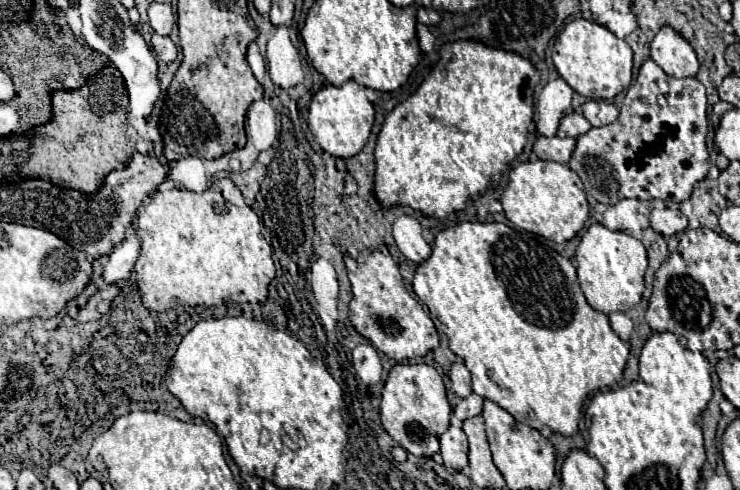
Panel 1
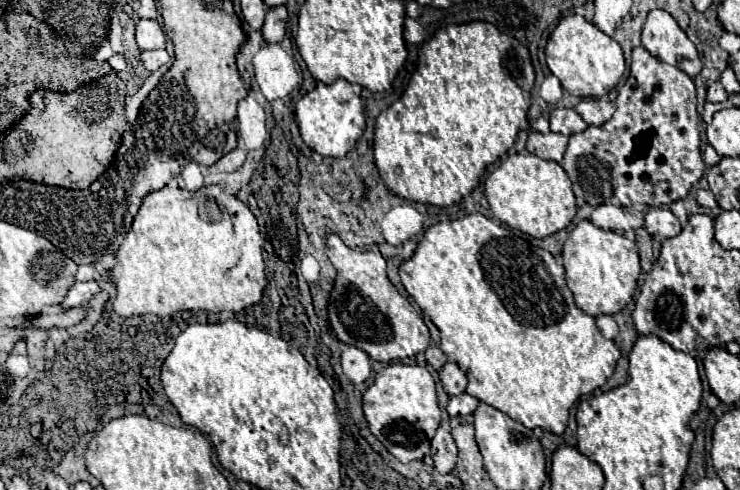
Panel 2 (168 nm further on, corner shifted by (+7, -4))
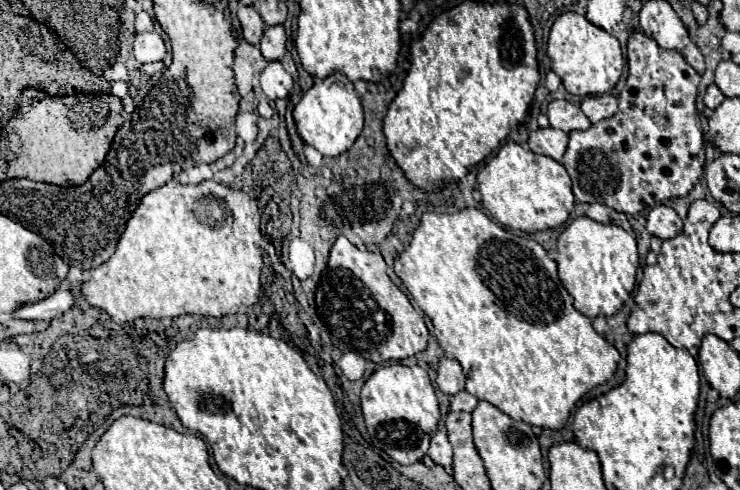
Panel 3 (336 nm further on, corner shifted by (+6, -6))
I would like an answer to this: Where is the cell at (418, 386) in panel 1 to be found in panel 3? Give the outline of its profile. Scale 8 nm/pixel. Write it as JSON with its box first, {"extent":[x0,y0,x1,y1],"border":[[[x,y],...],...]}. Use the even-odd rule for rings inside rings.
{"extent":[360,361,440,465],"border":[[[397,361],[378,365],[370,379],[364,383],[360,401],[368,435],[378,449],[388,453],[400,465],[422,461],[422,457],[428,453],[430,437],[436,433],[440,419],[436,393],[426,369],[418,365],[406,367]]]}

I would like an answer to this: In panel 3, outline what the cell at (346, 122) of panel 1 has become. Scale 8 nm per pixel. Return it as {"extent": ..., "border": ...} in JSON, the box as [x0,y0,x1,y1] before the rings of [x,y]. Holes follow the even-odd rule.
{"extent":[294,73,364,157],"border":[[[332,73],[326,79],[316,81],[314,87],[302,95],[300,103],[294,107],[294,121],[306,145],[312,145],[326,157],[338,157],[348,151],[348,147],[352,147],[360,135],[364,125],[364,111],[352,81],[342,73]]]}

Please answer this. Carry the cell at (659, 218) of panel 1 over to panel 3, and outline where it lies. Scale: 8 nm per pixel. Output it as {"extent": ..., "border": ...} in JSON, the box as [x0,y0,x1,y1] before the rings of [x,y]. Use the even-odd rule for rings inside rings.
{"extent":[646,205,682,239],"border":[[[658,205],[648,213],[646,229],[660,239],[670,239],[682,231],[682,219],[674,209],[666,205]]]}

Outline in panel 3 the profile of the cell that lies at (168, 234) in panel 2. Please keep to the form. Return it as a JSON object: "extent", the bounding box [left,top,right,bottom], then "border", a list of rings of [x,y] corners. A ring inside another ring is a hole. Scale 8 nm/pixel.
{"extent":[82,179,264,323],"border":[[[176,179],[168,181],[164,187],[152,191],[152,195],[146,195],[140,201],[140,207],[134,211],[132,219],[128,221],[128,227],[124,231],[124,235],[120,237],[120,243],[116,247],[116,253],[102,263],[100,267],[90,271],[90,281],[86,281],[82,285],[82,293],[86,295],[86,301],[92,307],[100,307],[104,309],[116,323],[128,323],[132,319],[138,317],[178,317],[178,315],[204,315],[204,317],[222,317],[222,315],[236,314],[236,311],[244,305],[250,307],[254,303],[258,303],[258,295],[260,295],[260,271],[264,267],[262,263],[262,233],[260,233],[260,209],[256,205],[254,199],[250,199],[244,191],[236,191],[232,187],[226,187],[222,183],[216,181],[202,181],[198,185],[182,185]]]}

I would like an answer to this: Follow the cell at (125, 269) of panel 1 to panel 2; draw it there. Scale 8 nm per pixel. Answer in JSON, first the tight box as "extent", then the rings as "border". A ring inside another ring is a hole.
{"extent":[61,281,101,309],"border":[[[97,281],[75,283],[75,285],[69,289],[67,297],[63,299],[61,307],[65,307],[65,309],[71,309],[71,307],[79,307],[79,305],[83,305],[85,301],[89,301],[89,299],[91,299],[95,293],[99,293],[99,291],[101,291],[101,287],[99,287],[99,283],[97,283]]]}

